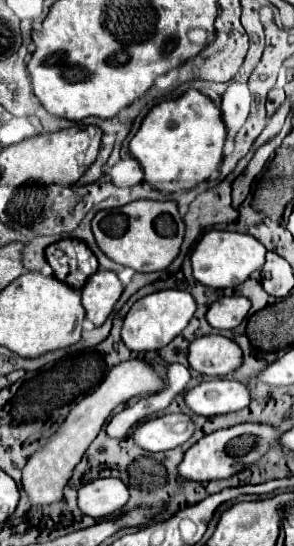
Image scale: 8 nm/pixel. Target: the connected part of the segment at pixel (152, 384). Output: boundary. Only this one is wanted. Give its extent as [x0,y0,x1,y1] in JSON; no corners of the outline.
[22,359,164,507]

